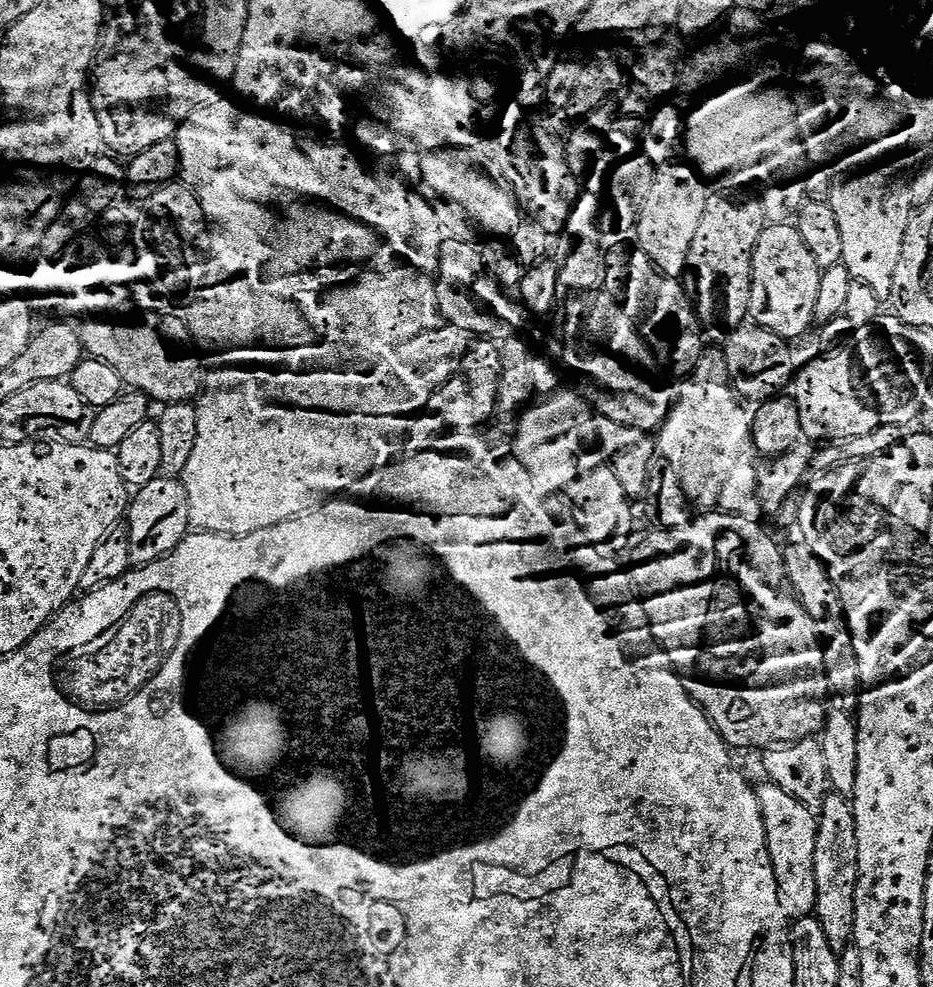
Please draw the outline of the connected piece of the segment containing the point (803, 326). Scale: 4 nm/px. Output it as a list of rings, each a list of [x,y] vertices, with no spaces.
[[[772,222],[765,227],[752,256],[752,307],[761,329],[795,342],[816,324],[816,307],[822,269],[792,222]]]

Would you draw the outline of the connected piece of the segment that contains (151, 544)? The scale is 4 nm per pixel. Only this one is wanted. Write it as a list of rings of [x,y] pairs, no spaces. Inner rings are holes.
[[[156,477],[154,482],[137,489],[129,501],[126,522],[130,528],[130,550],[128,556],[136,566],[150,566],[171,555],[189,533],[189,494],[181,479]]]

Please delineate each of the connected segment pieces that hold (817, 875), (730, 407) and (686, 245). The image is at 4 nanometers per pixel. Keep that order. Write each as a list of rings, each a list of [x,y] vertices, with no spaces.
[[[829,791],[824,804],[818,809],[816,826],[816,846],[814,848],[814,878],[816,879],[815,917],[822,930],[826,930],[826,940],[837,954],[846,951],[853,943],[854,914],[856,910],[856,883],[858,882],[858,830],[851,799],[842,797],[836,791]]]
[[[705,351],[696,371],[681,383],[672,413],[658,429],[658,452],[678,474],[692,506],[754,520],[762,511],[757,495],[758,453],[752,441],[753,413],[747,412],[732,383],[723,351]]]
[[[683,163],[668,164],[657,171],[652,201],[644,211],[638,233],[639,247],[656,263],[656,267],[665,276],[677,278],[689,271],[688,255],[710,199],[707,181],[691,163]]]

